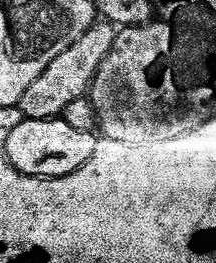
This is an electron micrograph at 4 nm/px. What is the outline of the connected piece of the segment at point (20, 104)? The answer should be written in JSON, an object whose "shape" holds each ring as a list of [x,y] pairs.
{"shape":[[[104,19],[94,20],[93,25],[87,27],[87,31],[83,31],[83,35],[79,35],[75,43],[71,43],[71,47],[59,51],[59,55],[55,55],[55,59],[51,59],[51,63],[47,63],[47,67],[43,67],[41,74],[30,83],[27,91],[19,95],[16,108],[21,109],[20,116],[31,119],[60,117],[63,107],[67,107],[71,99],[86,96],[99,63],[103,63],[103,55],[111,51],[111,43],[116,34],[117,29],[111,22]]]}

